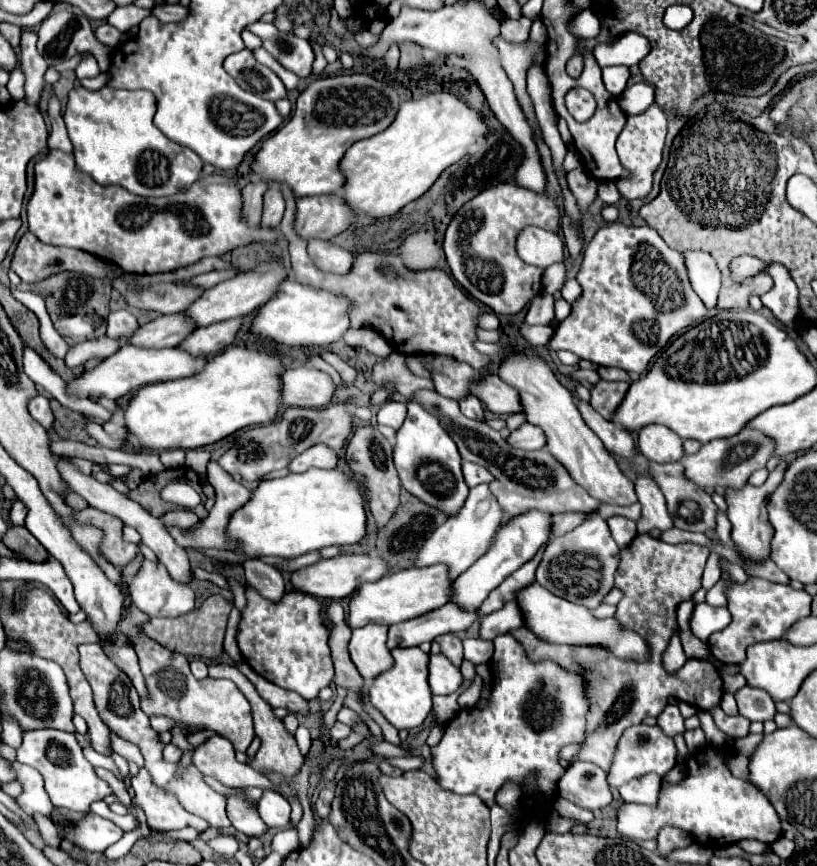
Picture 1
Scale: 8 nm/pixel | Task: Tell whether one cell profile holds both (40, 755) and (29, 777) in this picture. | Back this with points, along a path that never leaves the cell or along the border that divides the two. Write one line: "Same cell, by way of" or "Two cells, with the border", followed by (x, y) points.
Two cells, with the border (16, 761), (36, 768), (44, 776), (44, 787), (54, 807)

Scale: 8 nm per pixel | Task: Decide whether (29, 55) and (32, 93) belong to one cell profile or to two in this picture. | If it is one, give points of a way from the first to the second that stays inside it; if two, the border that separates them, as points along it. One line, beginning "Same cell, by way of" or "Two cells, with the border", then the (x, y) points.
Same cell, by way of (29, 74)

